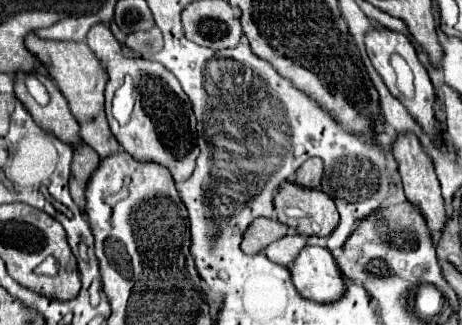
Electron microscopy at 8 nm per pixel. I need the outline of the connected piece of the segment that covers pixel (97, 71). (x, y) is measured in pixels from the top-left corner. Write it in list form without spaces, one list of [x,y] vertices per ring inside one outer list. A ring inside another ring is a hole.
[[[33,32],[25,38],[25,46],[37,54],[39,62],[47,66],[49,76],[57,82],[59,90],[69,102],[69,108],[73,110],[73,116],[81,124],[81,138],[85,144],[89,144],[101,158],[107,158],[109,154],[121,152],[121,144],[117,138],[111,134],[107,116],[103,110],[103,90],[105,90],[105,70],[95,58],[95,54],[89,50],[85,42],[49,42],[49,40],[39,40]]]

